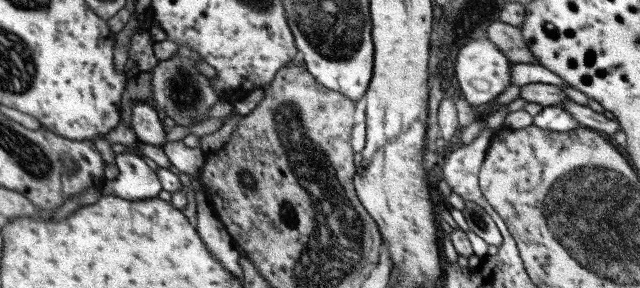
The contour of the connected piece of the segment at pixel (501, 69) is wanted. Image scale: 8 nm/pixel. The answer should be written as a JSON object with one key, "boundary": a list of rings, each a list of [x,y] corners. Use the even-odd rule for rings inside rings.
{"boundary":[[[475,38],[465,42],[455,56],[453,72],[459,84],[459,90],[469,106],[481,106],[493,102],[501,92],[505,92],[511,86],[511,68],[513,64],[505,58],[505,54],[487,38]]]}

